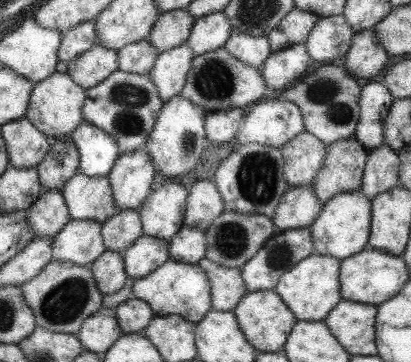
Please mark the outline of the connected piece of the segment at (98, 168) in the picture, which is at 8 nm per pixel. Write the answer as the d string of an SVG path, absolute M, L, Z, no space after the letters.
M83 120L75 127L70 136L73 139L73 143L75 143L75 147L77 147L77 154L79 155L77 170L89 177L107 176L115 159L118 157L117 143L105 131Z

